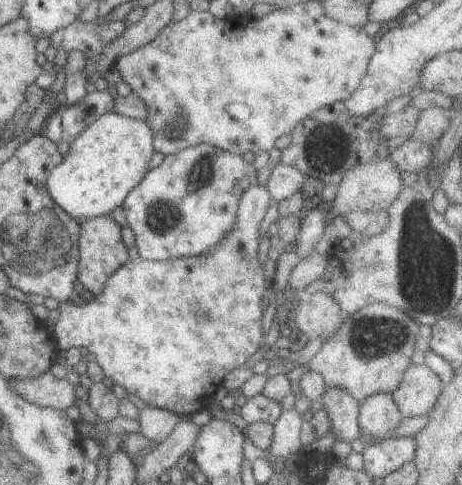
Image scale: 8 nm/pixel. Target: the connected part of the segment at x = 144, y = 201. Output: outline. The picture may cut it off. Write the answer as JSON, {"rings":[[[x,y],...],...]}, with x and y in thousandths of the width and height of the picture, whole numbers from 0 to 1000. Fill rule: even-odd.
{"rings":[[[424,297],[357,320],[264,416],[299,528],[316,536],[372,536],[439,522],[504,468],[522,402],[554,377],[543,334],[461,299]]]}

